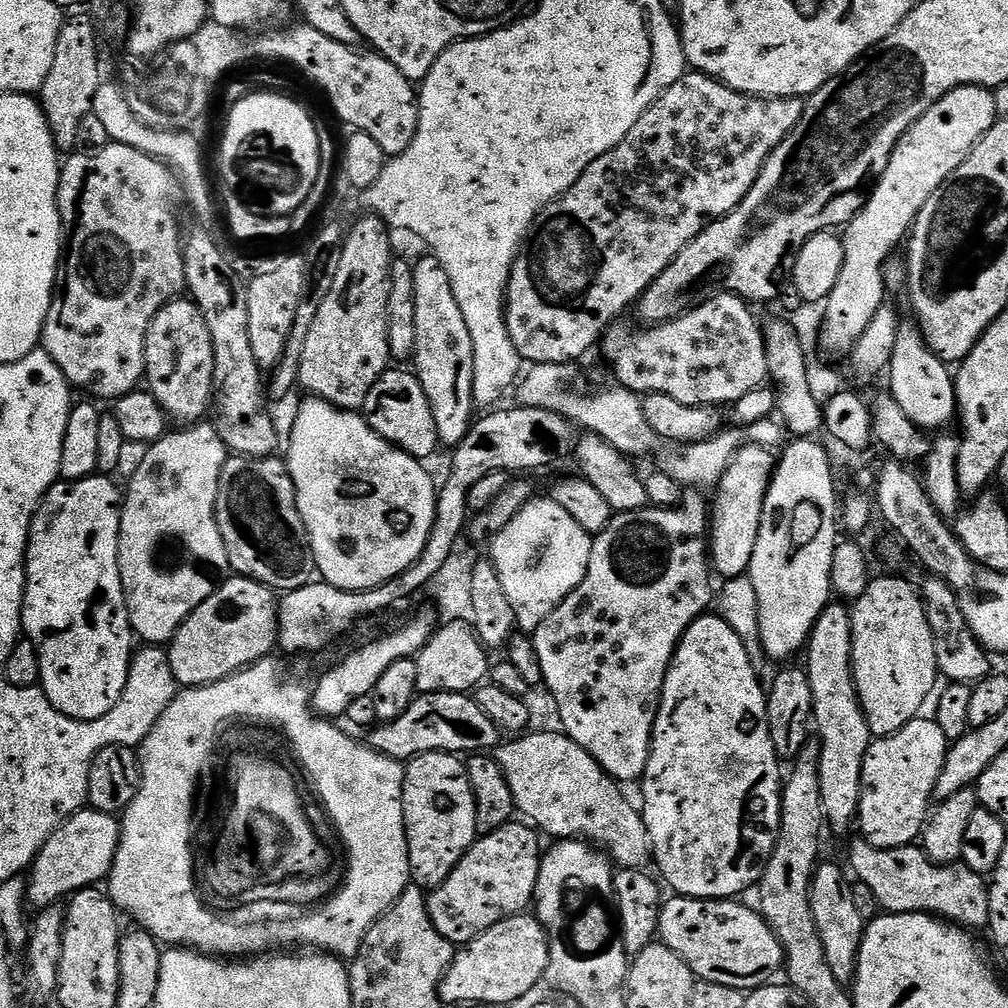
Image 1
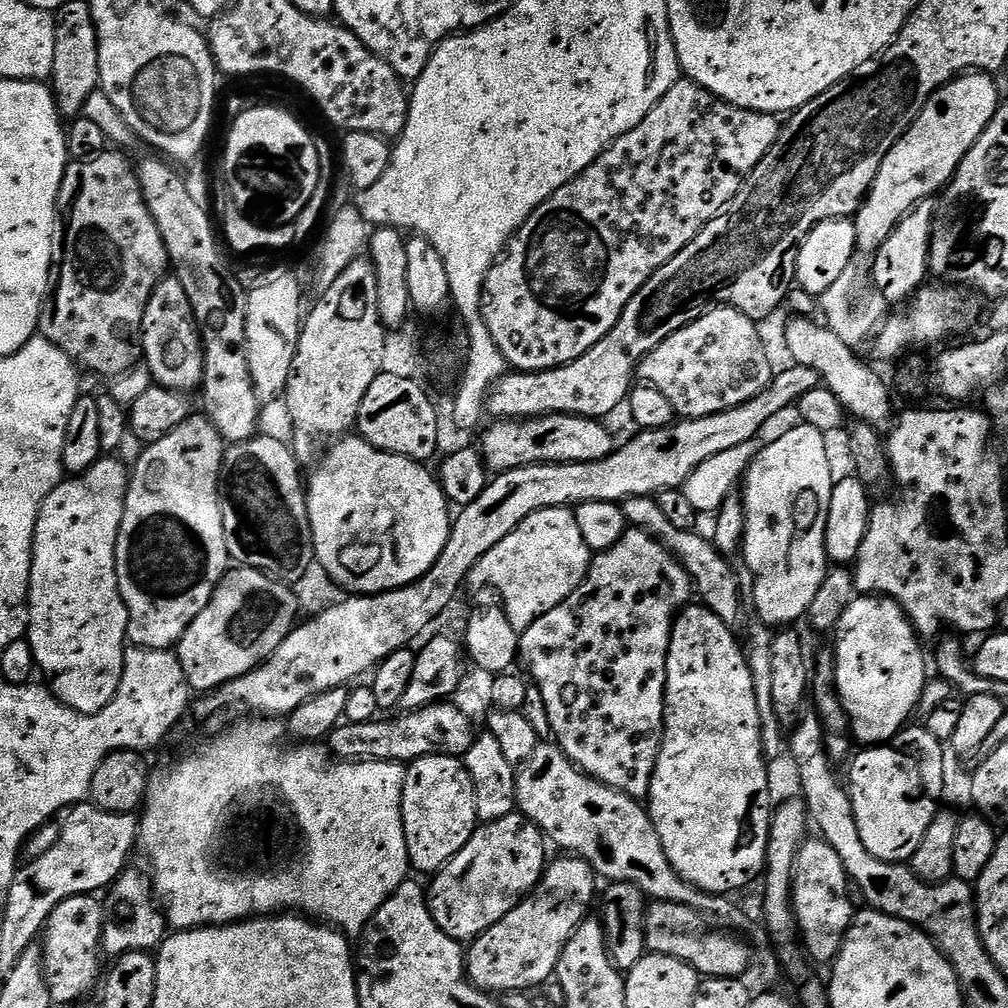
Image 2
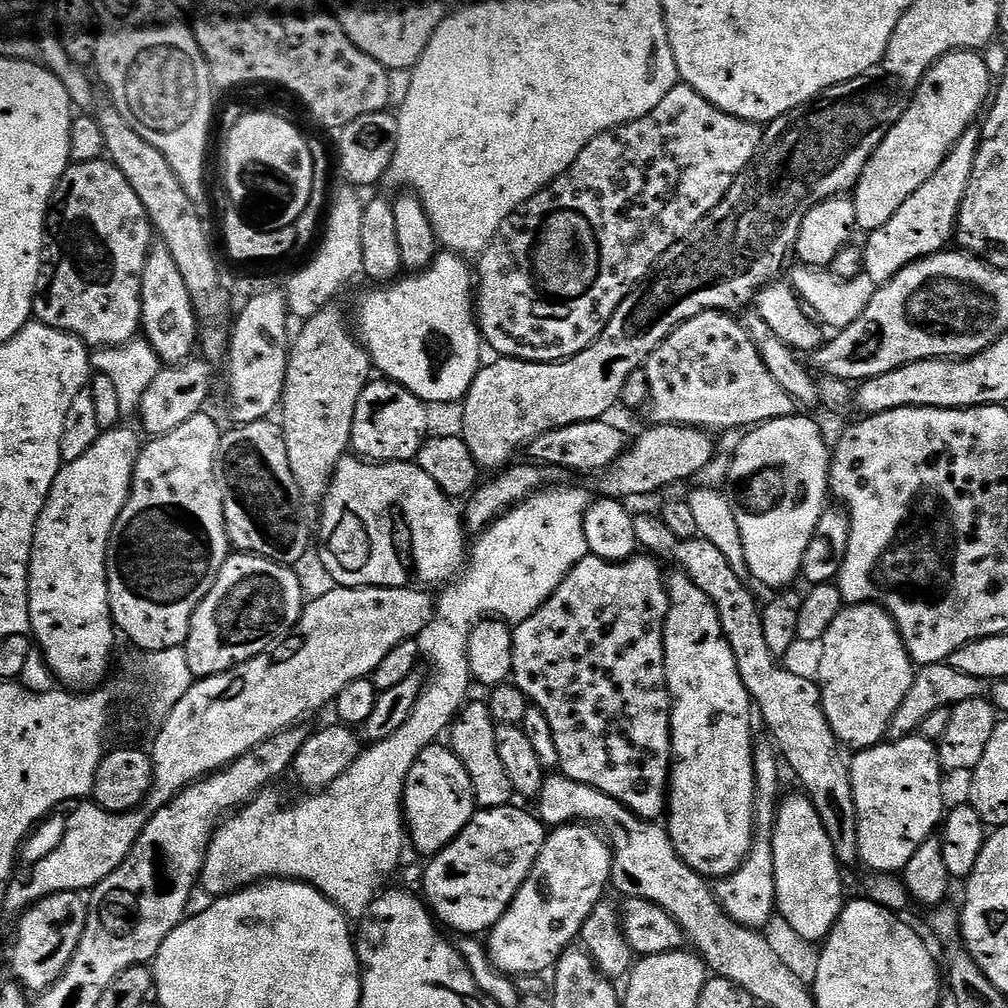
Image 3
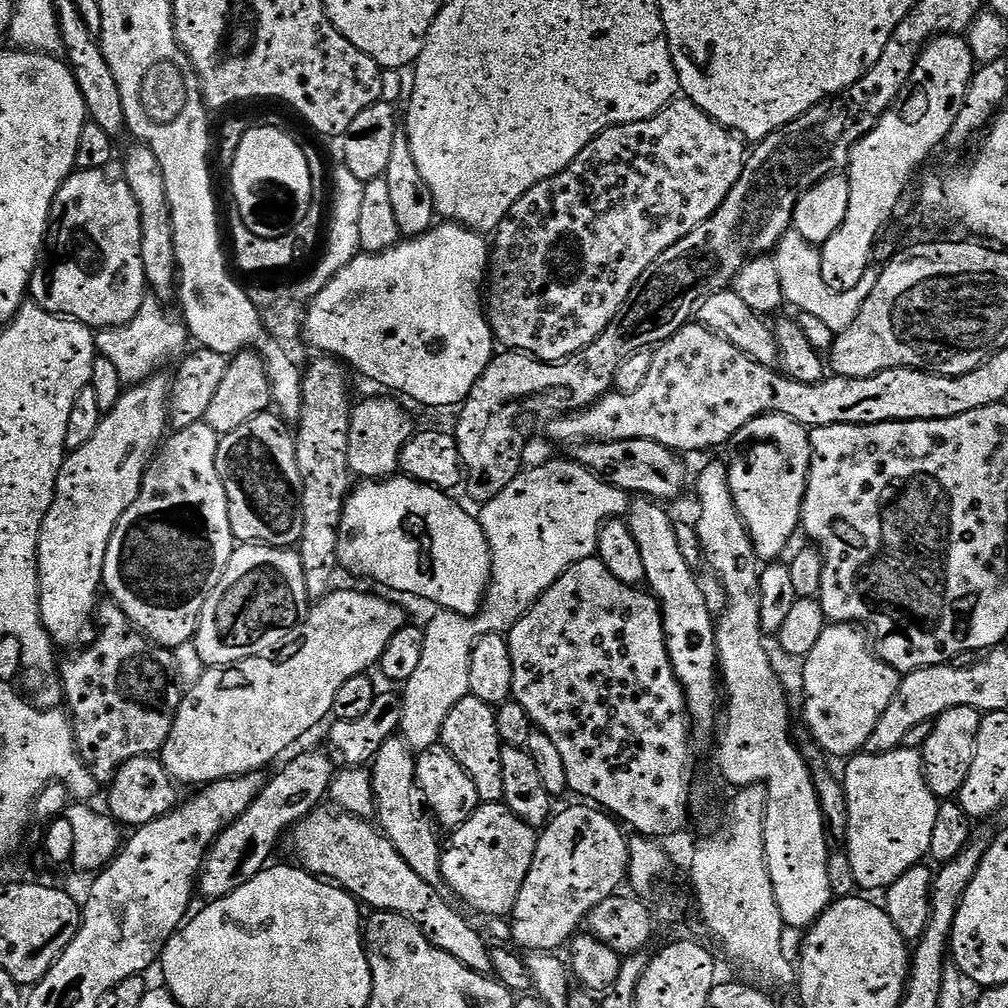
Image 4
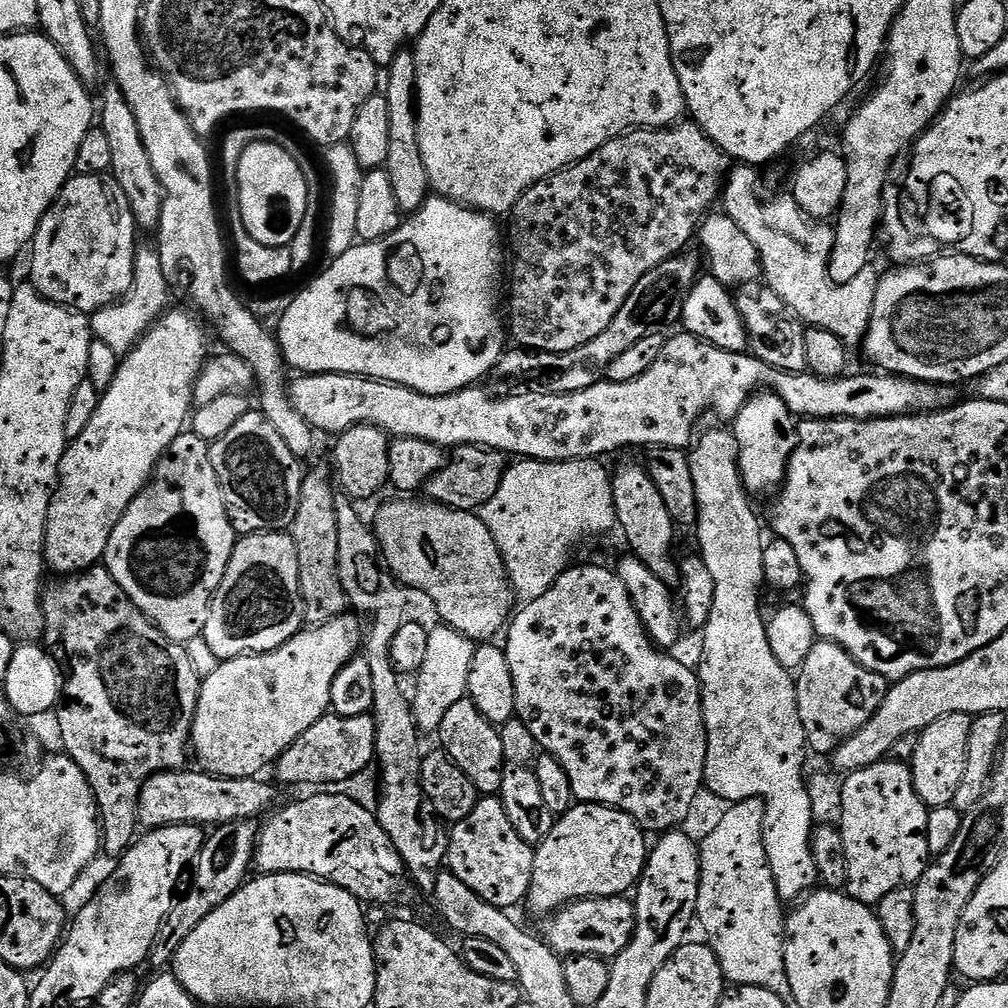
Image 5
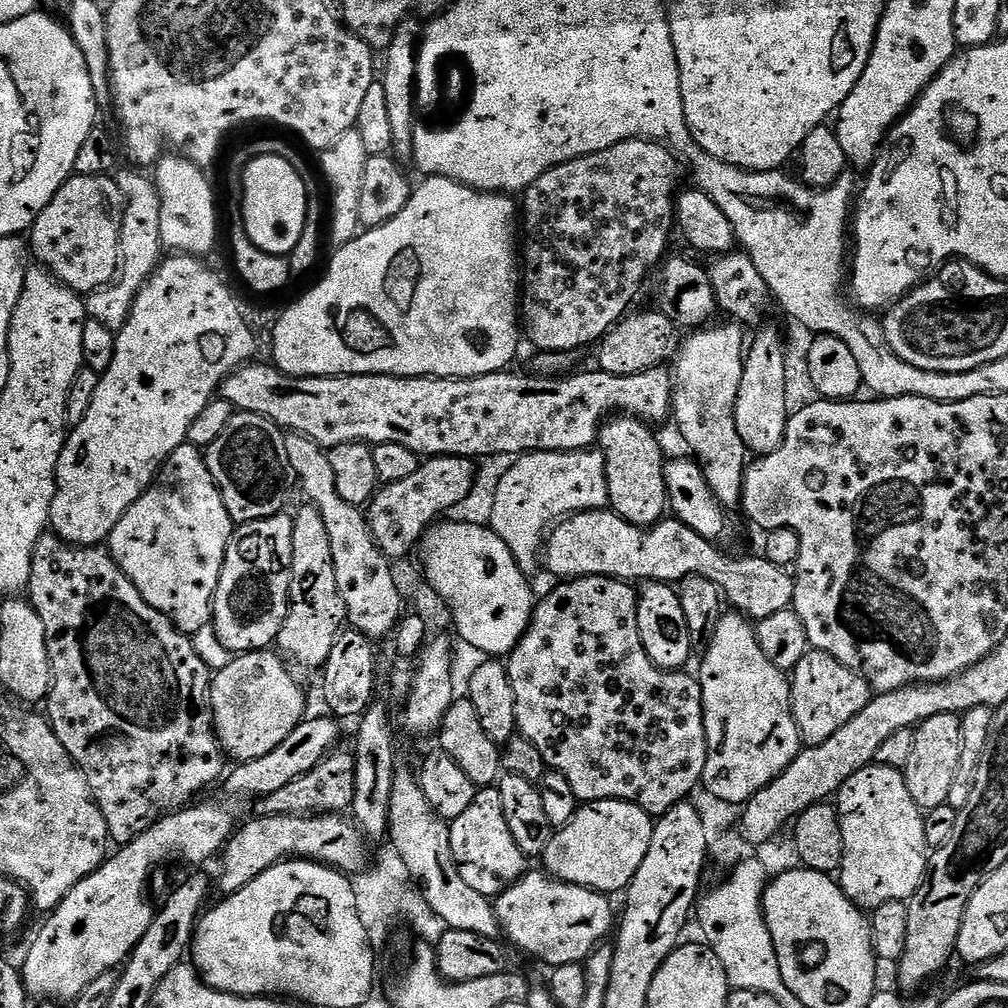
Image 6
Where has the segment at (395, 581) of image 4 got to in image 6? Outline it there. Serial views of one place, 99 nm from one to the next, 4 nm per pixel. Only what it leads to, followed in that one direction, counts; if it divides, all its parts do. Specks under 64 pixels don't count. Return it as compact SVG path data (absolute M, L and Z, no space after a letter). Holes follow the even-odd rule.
M443 523L429 527L422 540L426 583L444 600L457 634L470 647L488 658L507 658L532 625L534 599L529 577L510 554L510 546L491 527Z

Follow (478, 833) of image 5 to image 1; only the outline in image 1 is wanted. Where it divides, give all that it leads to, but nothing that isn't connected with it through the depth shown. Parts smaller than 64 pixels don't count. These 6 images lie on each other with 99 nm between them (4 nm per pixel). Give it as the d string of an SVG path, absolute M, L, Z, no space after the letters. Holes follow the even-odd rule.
M524 822L507 824L477 838L454 866L450 878L431 889L428 896L428 913L438 934L454 946L463 946L490 930L490 926L521 915L536 895L542 859L539 839L537 829Z

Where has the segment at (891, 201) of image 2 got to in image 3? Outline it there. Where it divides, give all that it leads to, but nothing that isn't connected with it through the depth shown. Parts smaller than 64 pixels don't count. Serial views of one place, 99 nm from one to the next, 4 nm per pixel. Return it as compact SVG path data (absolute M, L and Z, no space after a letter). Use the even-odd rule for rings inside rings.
M951 52L924 75L918 90L912 95L906 114L902 114L902 118L898 118L898 122L889 128L886 138L882 138L878 150L874 150L874 154L868 159L860 180L856 183L856 222L861 233L867 234L878 230L878 226L886 226L886 222L890 222L890 218L898 214L898 206L902 206L902 202L906 202L906 198L910 198L910 194L914 194L914 190L918 190L918 186L922 186L922 182L926 182L930 174L938 170L938 166L942 166L946 154L950 154L950 150L966 134L966 130L981 119L993 92L994 79L980 52Z

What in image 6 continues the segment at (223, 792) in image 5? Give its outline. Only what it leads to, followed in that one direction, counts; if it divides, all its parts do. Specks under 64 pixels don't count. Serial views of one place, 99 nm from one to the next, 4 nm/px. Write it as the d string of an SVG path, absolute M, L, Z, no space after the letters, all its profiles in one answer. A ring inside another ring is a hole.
M333 750L314 770L302 774L290 786L274 790L259 801L259 811L266 816L299 816L301 814L340 814L351 809L356 789L356 758L351 751Z

